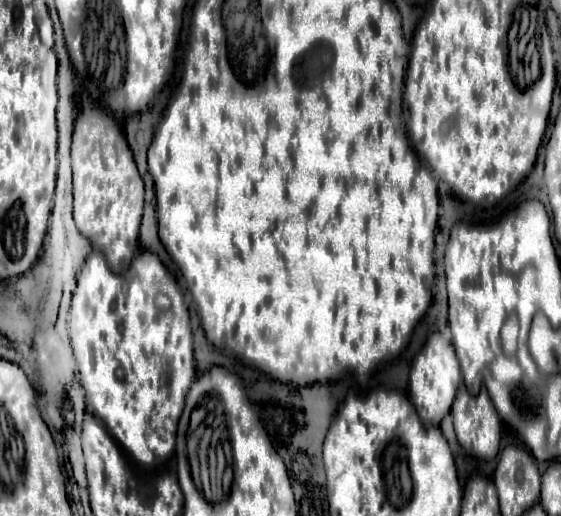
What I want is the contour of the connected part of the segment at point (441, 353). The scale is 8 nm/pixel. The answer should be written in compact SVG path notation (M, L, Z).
M432 332L424 348L418 352L416 360L412 360L412 366L410 366L408 394L422 422L432 422L434 426L440 424L440 420L444 418L444 414L448 414L454 402L456 388L460 386L460 382L462 382L462 374L460 374L460 364L456 362L456 352L452 342L448 342L440 332Z

